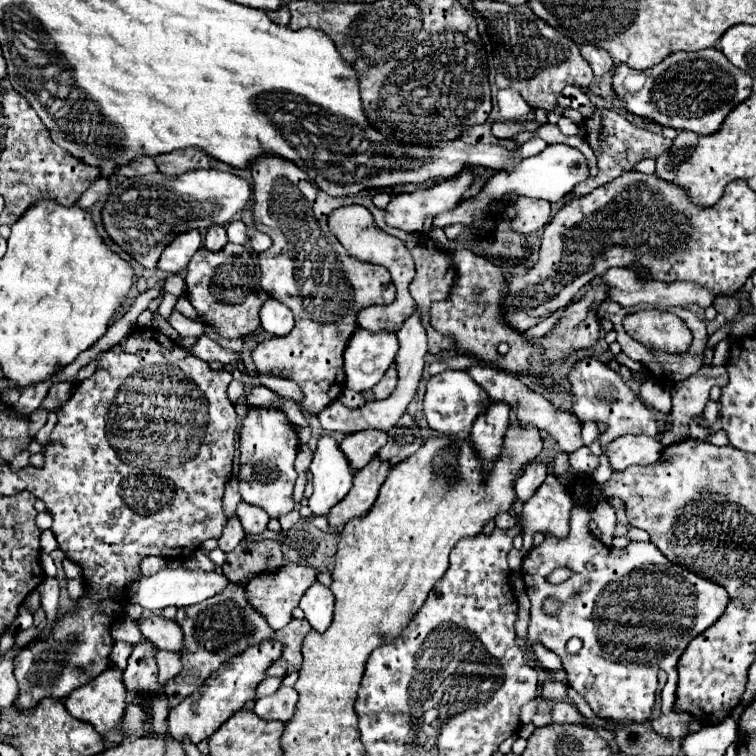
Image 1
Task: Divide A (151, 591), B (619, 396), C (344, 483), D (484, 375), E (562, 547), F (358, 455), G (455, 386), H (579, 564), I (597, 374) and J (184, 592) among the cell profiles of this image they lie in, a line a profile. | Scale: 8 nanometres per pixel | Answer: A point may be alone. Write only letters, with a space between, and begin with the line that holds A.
A J
B I
C
D
E H
F
G

